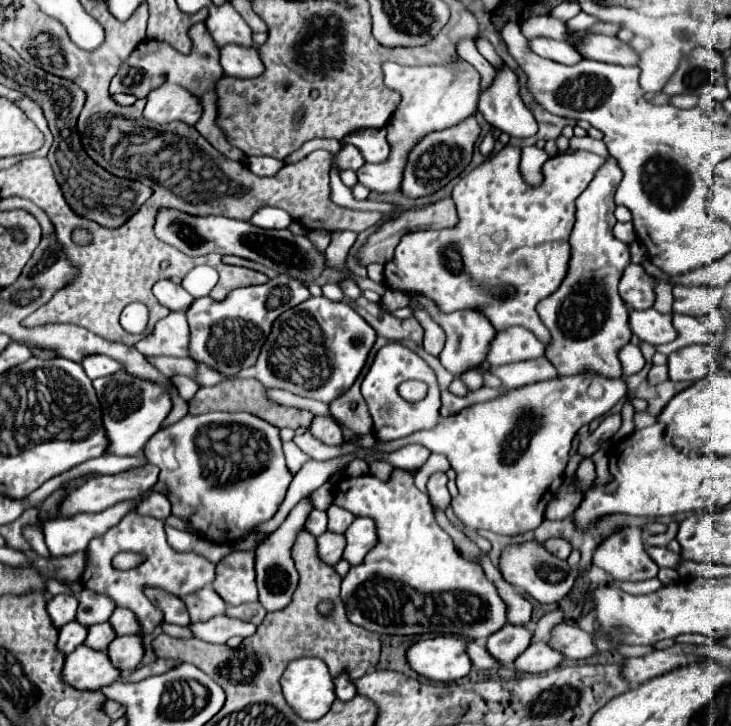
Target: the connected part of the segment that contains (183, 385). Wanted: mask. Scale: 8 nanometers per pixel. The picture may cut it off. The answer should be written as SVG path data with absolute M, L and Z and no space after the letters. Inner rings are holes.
M175 375L171 378L179 395L186 401L190 401L199 389L199 385L183 375Z

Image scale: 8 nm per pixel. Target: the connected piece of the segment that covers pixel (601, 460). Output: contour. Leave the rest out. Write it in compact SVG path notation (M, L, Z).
M603 450L597 451L594 455L591 456L591 459L594 461L596 469L596 479L590 485L594 487L595 485L603 485L612 480L612 475L609 472L609 459Z

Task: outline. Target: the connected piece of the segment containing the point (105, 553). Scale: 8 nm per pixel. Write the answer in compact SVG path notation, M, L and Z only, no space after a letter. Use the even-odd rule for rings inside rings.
M136 511L126 515L118 525L108 529L104 535L94 537L88 543L86 555L88 555L86 575L82 575L80 583L96 593L110 595L118 603L118 607L130 607L142 625L142 633L152 633L160 625L160 621L164 619L162 611L144 595L146 587L158 587L162 591L168 591L170 595L180 595L180 599L182 599L190 593L200 591L206 585L212 585L212 581L216 579L216 565L214 563L210 563L206 557L192 553L192 551L190 553L174 551L166 541L164 521L138 515ZM120 551L144 553L146 561L136 569L116 571L112 567L112 557Z

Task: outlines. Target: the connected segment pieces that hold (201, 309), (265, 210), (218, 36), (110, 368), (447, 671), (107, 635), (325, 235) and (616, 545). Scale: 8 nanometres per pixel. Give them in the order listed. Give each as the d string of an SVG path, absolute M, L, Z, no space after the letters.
M278 275L264 285L234 289L224 301L214 301L210 297L196 299L190 311L186 311L192 335L188 347L190 359L212 367L226 377L238 375L240 369L256 363L260 347L270 335L270 327L276 317L280 317L290 307L306 301L308 297L310 291L302 281Z
M262 207L254 217L252 221L256 227L262 227L262 229L288 229L294 219L284 211L284 209L274 209L274 207Z
M226 1L224 5L210 7L210 17L206 19L206 27L214 37L218 47L228 43L240 43L244 47L252 45L252 31L246 21L234 11L232 3Z
M88 355L84 361L82 361L82 367L86 371L86 375L90 379L96 379L96 377L108 377L112 373L118 373L122 371L122 363L114 361L114 359L108 359L106 355Z
M454 635L414 643L408 649L408 663L418 675L442 683L462 679L472 669L472 661L466 653L466 639Z
M106 621L106 623L100 623L100 625L94 625L94 627L90 627L90 631L88 631L88 637L86 637L86 645L88 647L92 647L92 649L98 649L98 651L106 651L108 649L108 645L114 641L114 629L110 627L110 623Z
M308 231L308 235L320 251L326 251L326 247L330 243L330 233L328 231Z
M624 527L604 539L602 547L594 551L592 563L620 581L642 581L658 575L658 565L644 551L638 527Z

